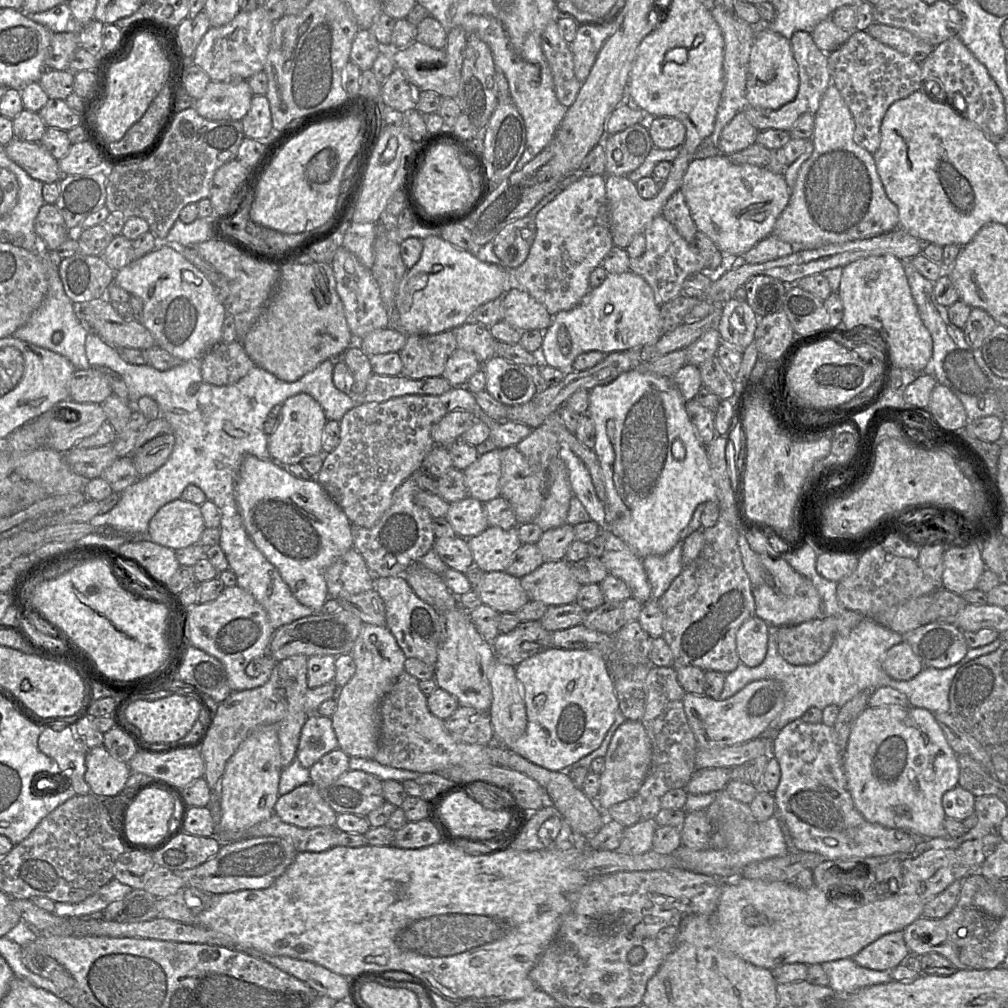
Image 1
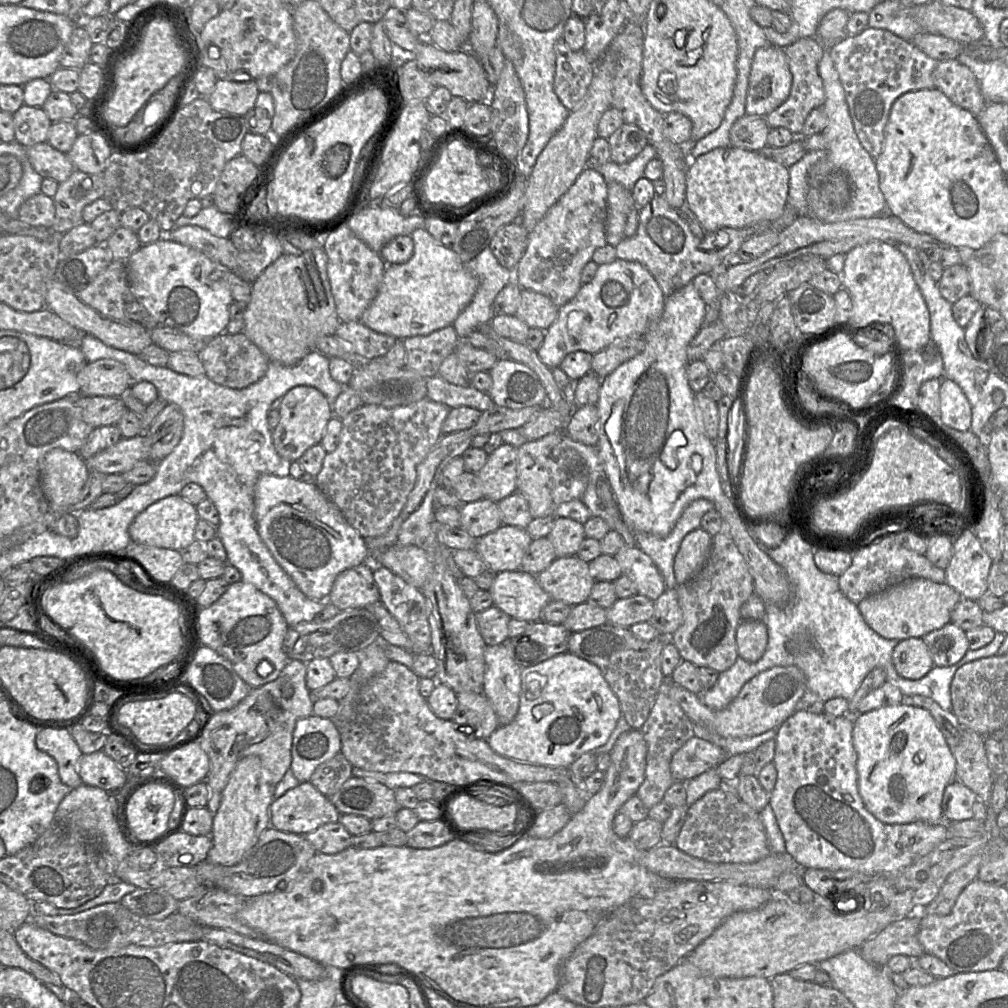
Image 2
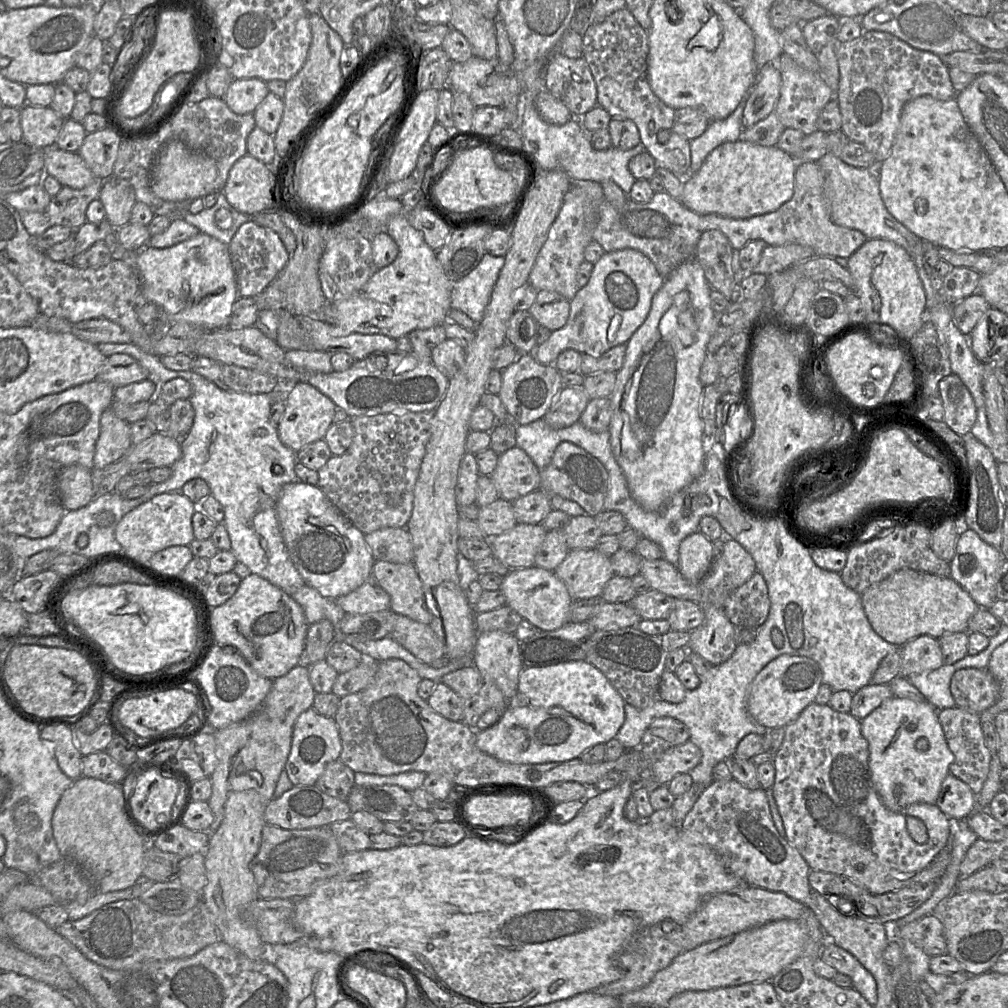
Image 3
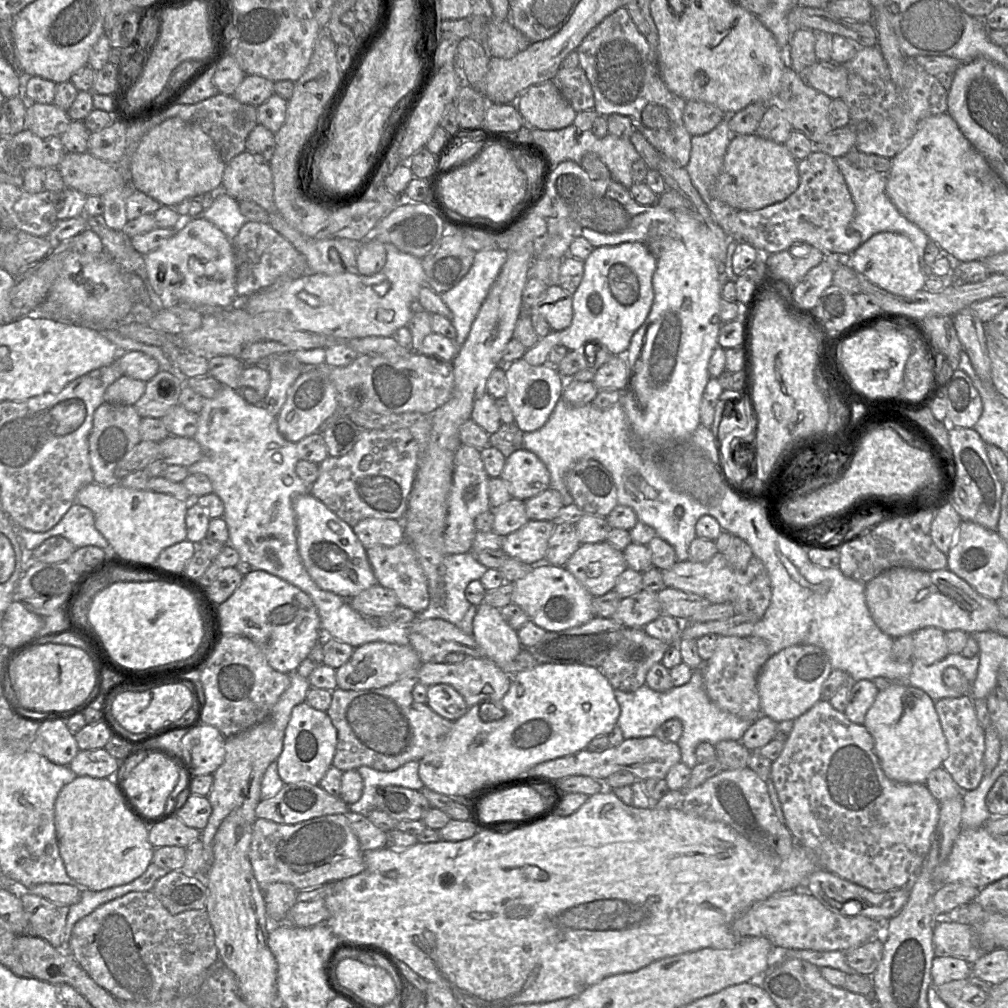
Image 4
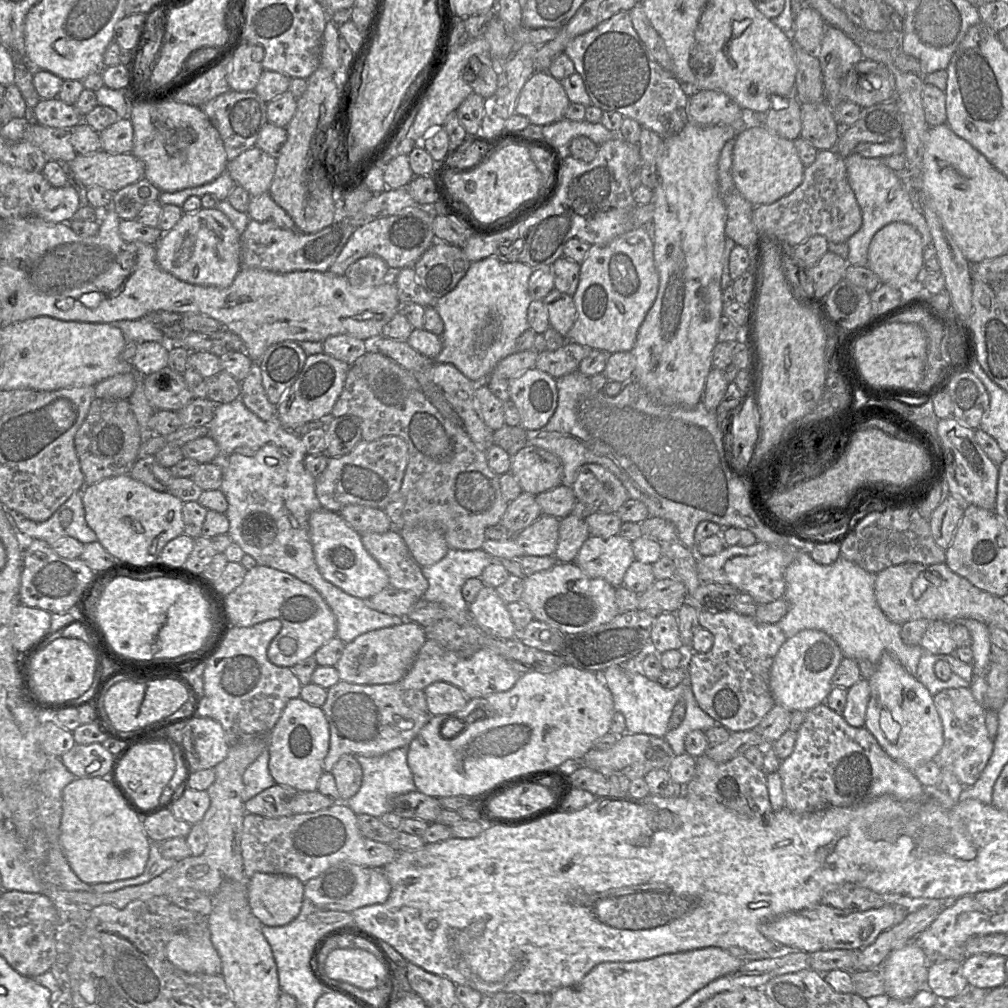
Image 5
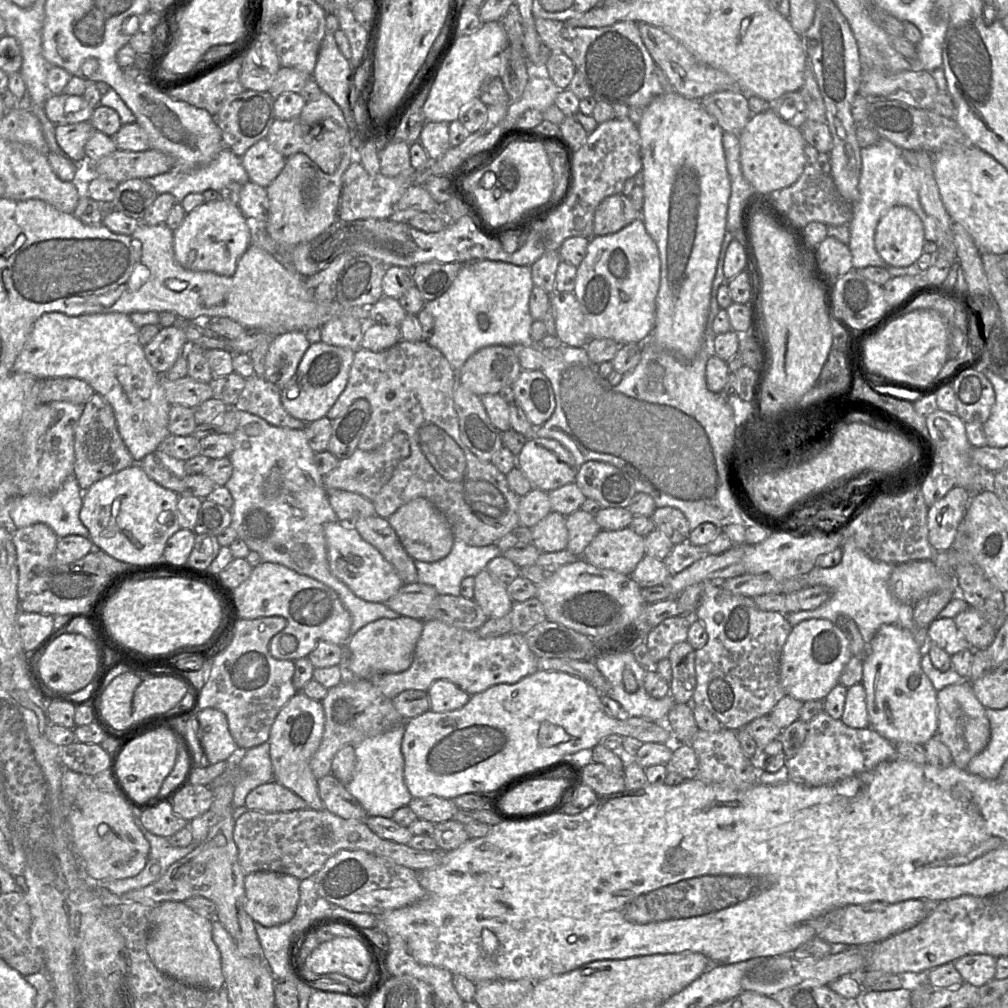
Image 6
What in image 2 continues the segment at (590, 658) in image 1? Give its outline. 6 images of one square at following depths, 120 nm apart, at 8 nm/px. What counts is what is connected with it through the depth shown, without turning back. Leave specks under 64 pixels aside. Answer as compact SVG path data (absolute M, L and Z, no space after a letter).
M565 652L522 669L518 712L510 724L499 726L486 741L494 752L513 760L550 768L569 768L582 754L606 744L620 715L619 700L600 669Z

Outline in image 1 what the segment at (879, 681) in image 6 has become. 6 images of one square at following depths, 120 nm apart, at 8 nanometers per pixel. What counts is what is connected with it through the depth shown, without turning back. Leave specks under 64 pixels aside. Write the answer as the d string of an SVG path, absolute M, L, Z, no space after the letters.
M908 705L902 706L880 706L866 708L858 715L855 720L848 742L846 750L844 752L844 771L847 778L848 789L851 794L853 803L859 813L870 823L879 824L886 828L891 829L909 829L924 838L931 839L935 837L945 837L947 835L944 828L944 821L946 815L942 806L942 797L945 792L958 786L959 781L959 762L958 755L950 747L946 736L937 723L935 716L932 712L924 708L913 707Z

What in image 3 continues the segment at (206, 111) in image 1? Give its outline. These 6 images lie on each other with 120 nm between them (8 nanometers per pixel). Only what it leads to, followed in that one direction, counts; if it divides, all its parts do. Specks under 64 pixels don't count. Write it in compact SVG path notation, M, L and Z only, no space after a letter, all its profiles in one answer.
M234 79L222 98L234 113L243 115L253 113L269 92L262 79Z

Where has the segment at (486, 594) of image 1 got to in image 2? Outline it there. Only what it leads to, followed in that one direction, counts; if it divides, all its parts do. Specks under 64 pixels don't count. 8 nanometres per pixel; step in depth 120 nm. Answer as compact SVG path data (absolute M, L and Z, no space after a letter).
M522 570L496 573L488 591L497 608L529 623L539 621L543 608L551 601L537 576Z

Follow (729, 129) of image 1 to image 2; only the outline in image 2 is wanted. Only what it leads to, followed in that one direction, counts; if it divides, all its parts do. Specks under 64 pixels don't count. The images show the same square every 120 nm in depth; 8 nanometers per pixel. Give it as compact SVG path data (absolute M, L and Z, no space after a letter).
M745 113L731 126L731 146L749 151L760 151L767 146L767 136L770 130L765 116Z

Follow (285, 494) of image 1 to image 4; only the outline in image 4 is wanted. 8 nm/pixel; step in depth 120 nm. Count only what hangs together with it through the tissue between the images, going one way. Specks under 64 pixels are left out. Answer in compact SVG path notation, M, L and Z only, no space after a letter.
M311 493L295 496L292 504L296 516L298 551L307 572L319 587L351 599L377 583L366 548L350 525Z

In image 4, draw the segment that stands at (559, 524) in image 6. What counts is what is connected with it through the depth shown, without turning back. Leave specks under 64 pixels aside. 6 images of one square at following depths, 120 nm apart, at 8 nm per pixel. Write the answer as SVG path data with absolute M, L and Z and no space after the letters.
M529 520L518 530L505 536L503 550L510 558L529 565L545 562L548 542L555 528L553 521Z

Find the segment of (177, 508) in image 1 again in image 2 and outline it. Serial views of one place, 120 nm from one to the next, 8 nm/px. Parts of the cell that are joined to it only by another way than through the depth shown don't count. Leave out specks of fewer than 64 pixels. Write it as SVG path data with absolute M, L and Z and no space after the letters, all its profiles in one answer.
M171 495L154 502L139 513L130 524L128 532L135 543L178 551L195 540L194 531L198 519L195 505L180 495Z

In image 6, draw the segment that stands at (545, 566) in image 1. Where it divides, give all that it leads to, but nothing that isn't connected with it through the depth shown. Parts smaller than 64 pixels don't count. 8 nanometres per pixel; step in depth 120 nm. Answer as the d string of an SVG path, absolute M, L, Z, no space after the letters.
M627 527L622 530L601 530L584 550L582 556L589 564L630 575L645 556L645 539Z

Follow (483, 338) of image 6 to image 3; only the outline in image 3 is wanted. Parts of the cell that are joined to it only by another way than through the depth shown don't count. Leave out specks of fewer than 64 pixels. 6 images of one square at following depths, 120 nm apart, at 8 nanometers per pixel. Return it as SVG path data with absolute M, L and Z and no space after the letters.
M485 253L478 265L465 277L452 282L450 295L451 309L457 309L479 324L484 317L486 306L505 257Z

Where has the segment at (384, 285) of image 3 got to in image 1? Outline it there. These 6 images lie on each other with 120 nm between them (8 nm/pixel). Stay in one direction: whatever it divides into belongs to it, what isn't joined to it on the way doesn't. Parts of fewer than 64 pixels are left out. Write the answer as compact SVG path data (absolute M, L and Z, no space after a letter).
M430 235L422 240L423 249L418 262L402 278L396 295L398 328L406 335L438 334L467 323L472 313L481 305L503 297L513 285L512 270L479 260L473 253L459 249L440 235Z

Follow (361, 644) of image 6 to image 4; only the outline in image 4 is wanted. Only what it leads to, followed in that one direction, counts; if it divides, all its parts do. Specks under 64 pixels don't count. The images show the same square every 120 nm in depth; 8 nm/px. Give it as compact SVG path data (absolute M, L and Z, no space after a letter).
M382 641L365 643L354 648L351 658L336 669L337 688L342 690L368 690L383 688L399 680L407 671L418 669L420 658L414 648Z

